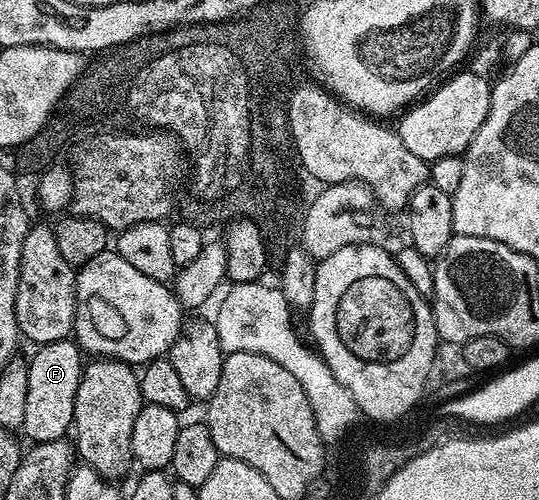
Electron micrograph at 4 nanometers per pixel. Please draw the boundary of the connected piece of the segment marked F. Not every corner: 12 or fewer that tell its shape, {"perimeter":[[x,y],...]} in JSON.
{"perimeter":[[72,338],[28,360],[20,430],[34,444],[65,439],[83,352]]}

